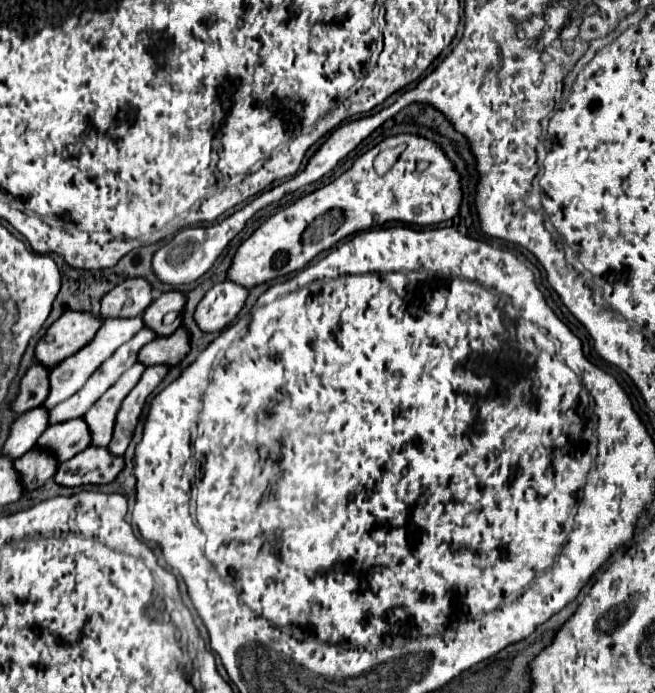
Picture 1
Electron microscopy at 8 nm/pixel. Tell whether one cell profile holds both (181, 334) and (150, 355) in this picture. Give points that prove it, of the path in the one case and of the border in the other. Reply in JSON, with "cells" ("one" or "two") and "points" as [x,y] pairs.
{"cells":"one","points":[[165,345]]}

